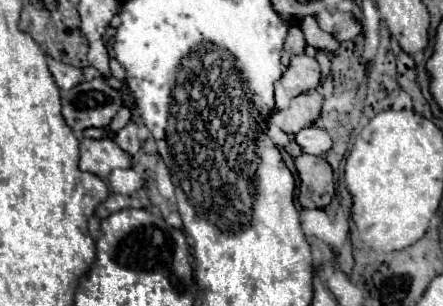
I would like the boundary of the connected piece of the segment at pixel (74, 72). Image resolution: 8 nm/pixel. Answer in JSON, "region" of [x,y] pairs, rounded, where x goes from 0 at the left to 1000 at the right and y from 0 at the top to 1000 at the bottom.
{"region":[[[108,186],[108,225],[113,225],[126,278],[140,297],[153,297],[153,291],[172,284],[185,265],[185,225],[149,212],[149,206],[135,206],[135,199],[122,199],[117,186]]]}

